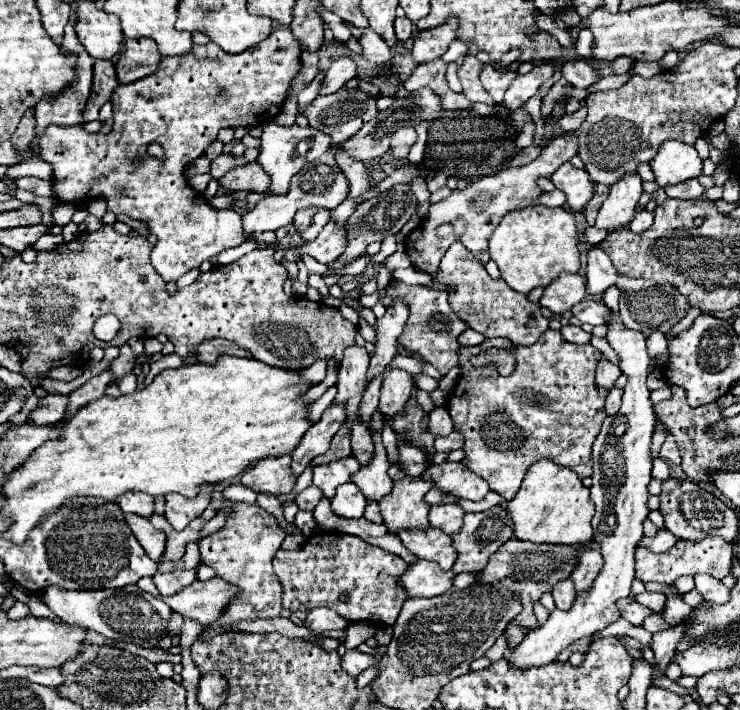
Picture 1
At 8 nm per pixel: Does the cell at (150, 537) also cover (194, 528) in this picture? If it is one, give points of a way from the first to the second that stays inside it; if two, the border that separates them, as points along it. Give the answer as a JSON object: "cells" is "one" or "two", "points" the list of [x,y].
{"cells":"two","points":[[149,519],[150,523],[155,528],[162,530],[166,534],[165,551],[163,552],[163,555],[160,557],[160,560],[158,562]]}

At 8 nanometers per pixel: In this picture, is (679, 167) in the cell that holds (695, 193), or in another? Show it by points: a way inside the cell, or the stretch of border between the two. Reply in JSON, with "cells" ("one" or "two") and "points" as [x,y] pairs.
{"cells":"two","points":[[665,187],[673,184],[680,184],[681,182],[685,182],[685,180],[692,180],[693,178],[698,178]]}

